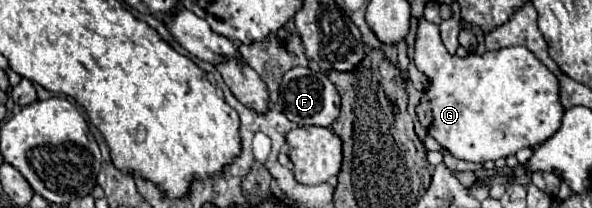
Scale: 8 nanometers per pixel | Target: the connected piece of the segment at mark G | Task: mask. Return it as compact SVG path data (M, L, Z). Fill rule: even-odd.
M419 19L419 33L415 43L415 65L427 75L429 85L417 103L417 117L421 127L453 157L473 163L497 161L499 157L515 155L519 149L537 147L559 131L565 107L561 105L561 91L557 75L545 67L527 47L503 47L485 51L483 55L469 53L465 57L451 55L439 37L439 25Z

